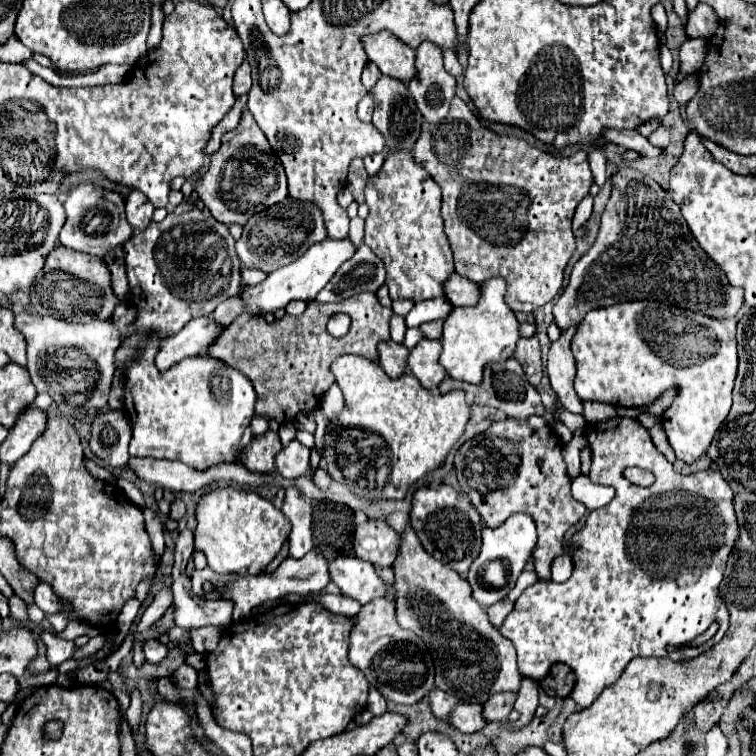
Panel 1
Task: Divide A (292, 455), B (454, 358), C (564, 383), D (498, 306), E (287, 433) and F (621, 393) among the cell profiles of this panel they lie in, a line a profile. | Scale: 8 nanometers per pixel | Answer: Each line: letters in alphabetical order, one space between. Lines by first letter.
A
B D
C
E
F

